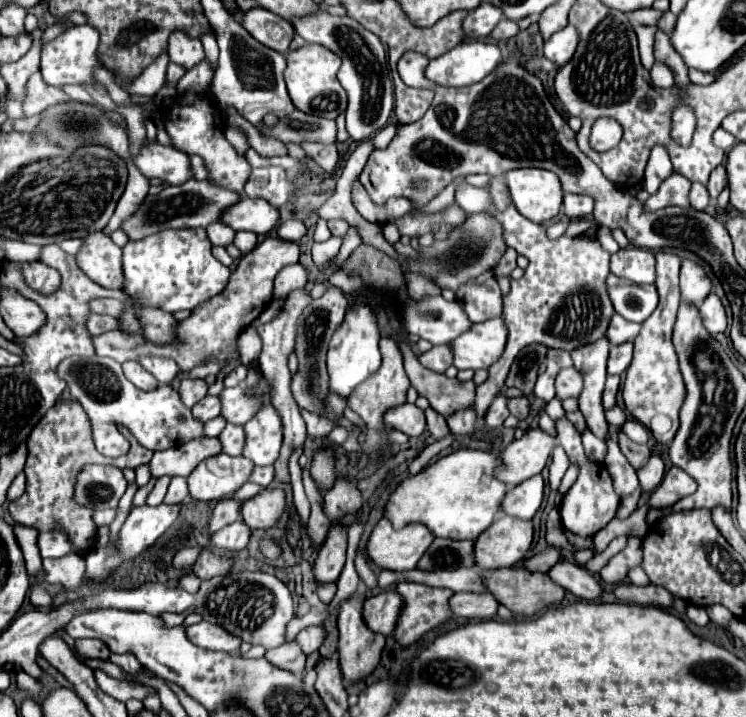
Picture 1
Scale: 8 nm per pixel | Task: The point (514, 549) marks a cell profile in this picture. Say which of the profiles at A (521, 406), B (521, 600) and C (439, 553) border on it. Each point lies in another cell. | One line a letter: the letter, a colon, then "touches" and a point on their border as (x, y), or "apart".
A: apart
B: touches (500, 567)
C: touches (474, 554)

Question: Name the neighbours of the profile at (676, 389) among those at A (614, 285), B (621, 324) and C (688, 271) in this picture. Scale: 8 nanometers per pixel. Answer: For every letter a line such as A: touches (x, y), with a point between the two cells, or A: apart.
A: touches (656, 306)
B: touches (638, 332)
C: touches (678, 281)

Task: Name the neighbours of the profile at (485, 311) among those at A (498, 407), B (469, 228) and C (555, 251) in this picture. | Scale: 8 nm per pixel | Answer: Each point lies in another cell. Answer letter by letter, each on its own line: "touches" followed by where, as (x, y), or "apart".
A: apart
B: touches (464, 283)
C: touches (502, 305)

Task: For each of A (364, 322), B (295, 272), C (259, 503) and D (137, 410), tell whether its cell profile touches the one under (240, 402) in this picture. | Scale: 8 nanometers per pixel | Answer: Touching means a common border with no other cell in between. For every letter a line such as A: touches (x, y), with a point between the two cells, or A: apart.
A: apart
B: apart
C: apart
D: apart

